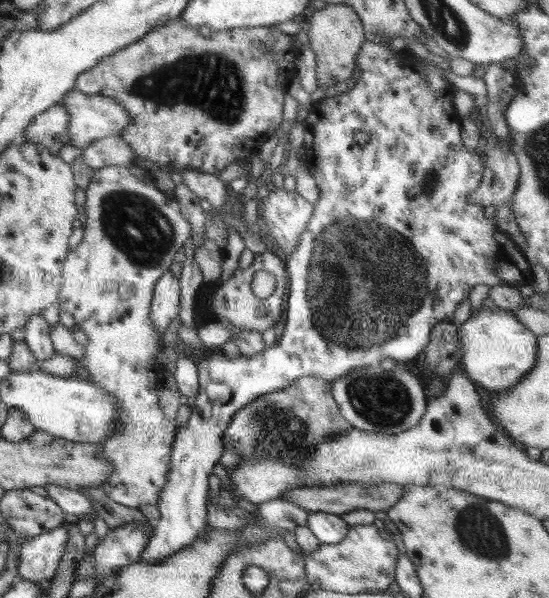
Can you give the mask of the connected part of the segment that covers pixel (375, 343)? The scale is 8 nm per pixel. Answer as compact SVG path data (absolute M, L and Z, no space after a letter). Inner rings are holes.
M365 39L358 51L356 64L361 70L361 76L357 85L351 90L340 95L328 97L318 102L314 102L308 111L308 116L302 122L306 126L304 133L304 149L306 156L304 162L309 168L309 172L316 181L320 189L320 198L313 204L313 215L308 221L306 230L300 235L300 242L290 256L285 258L286 272L290 281L288 290L288 300L286 300L286 325L280 340L272 347L264 349L261 353L250 357L226 357L221 351L204 351L198 359L197 371L199 376L199 394L196 396L194 407L191 408L191 416L185 426L175 428L174 442L172 443L169 460L169 471L167 483L159 492L157 509L160 518L153 524L153 532L146 548L142 551L140 562L153 565L167 556L180 552L182 547L193 543L193 540L200 534L205 534L207 527L207 494L209 492L208 476L212 474L212 469L224 452L223 434L228 423L233 416L247 404L252 403L258 396L290 386L295 380L305 376L315 376L327 381L333 381L353 368L366 365L379 364L386 358L396 360L410 360L428 344L432 329L436 324L446 320L452 320L454 311L458 303L469 298L470 291L476 286L487 284L489 287L496 285L520 286L527 284L532 286L532 269L523 250L512 240L512 236L505 233L496 225L496 217L488 219L484 215L484 207L471 199L471 194L478 190L483 178L485 165L480 154L467 150L462 143L461 121L457 110L452 104L455 93L453 85L444 77L444 70L435 65L427 64L416 57L413 53L405 50L393 51L387 43L375 44ZM363 130L371 136L368 144L358 146L354 142L354 131Z

